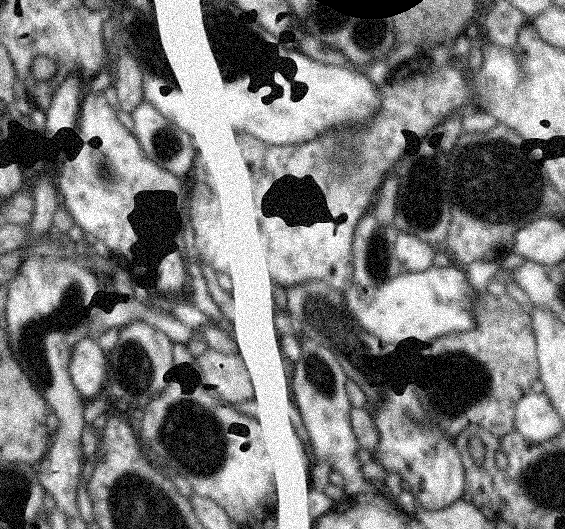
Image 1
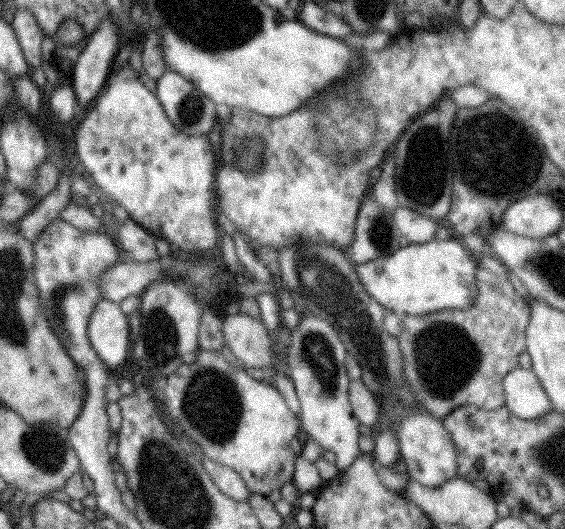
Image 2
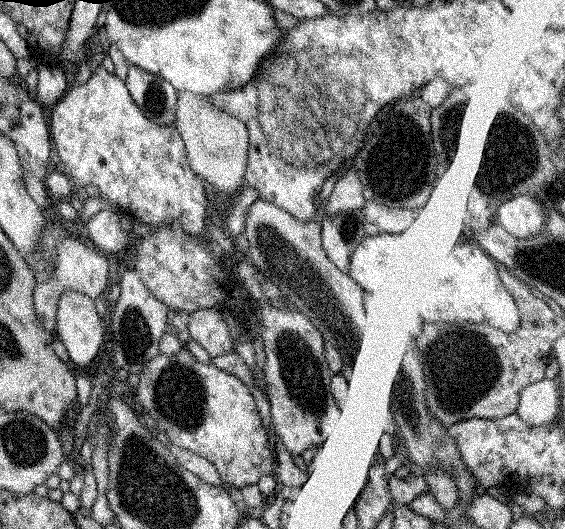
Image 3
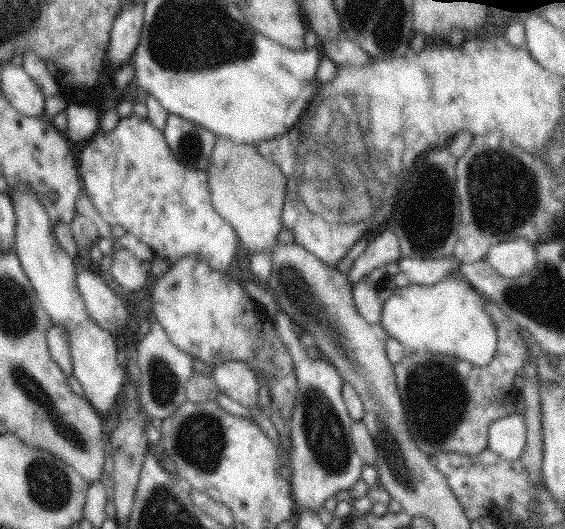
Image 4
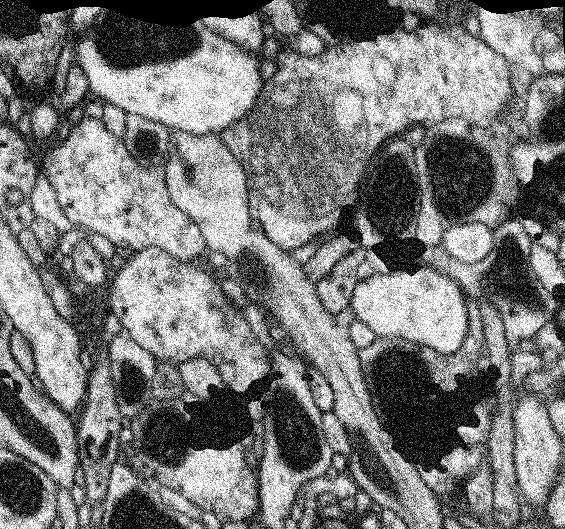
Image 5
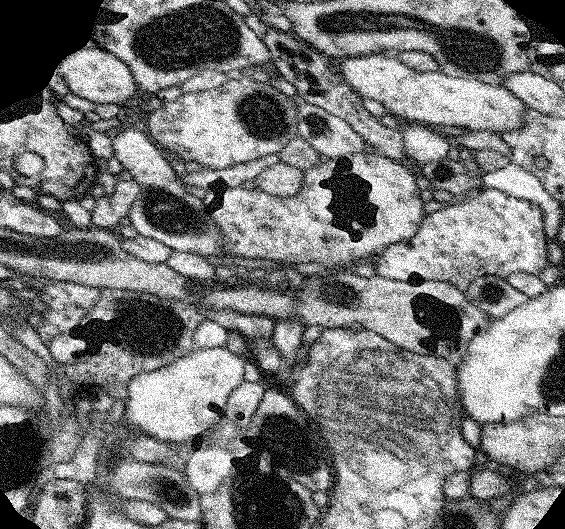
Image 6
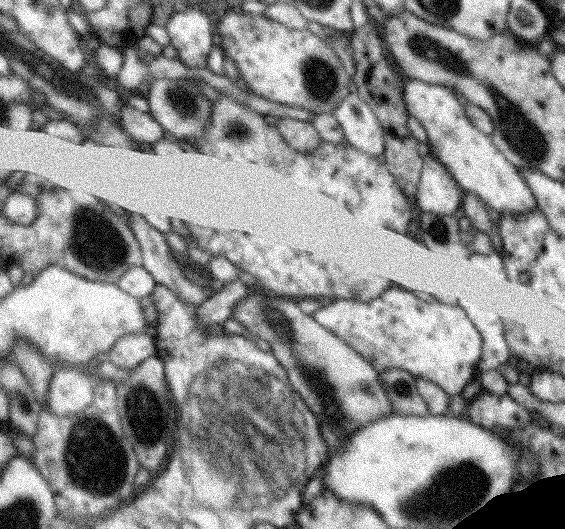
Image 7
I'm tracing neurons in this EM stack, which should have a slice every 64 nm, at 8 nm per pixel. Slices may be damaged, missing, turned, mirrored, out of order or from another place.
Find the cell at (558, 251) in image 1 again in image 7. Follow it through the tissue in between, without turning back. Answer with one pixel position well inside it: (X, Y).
(69, 390)

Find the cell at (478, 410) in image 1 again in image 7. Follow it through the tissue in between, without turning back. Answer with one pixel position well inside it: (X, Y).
(75, 229)

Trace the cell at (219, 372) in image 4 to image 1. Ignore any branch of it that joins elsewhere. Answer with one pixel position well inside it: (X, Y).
(229, 376)

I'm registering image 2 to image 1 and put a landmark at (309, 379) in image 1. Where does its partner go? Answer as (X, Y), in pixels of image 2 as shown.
(308, 352)

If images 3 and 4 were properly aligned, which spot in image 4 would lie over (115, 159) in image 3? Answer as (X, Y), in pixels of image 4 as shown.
(145, 202)

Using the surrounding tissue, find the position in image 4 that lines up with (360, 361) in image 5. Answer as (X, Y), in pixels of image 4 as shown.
(392, 371)

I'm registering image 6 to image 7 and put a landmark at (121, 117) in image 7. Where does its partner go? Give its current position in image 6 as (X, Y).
(121, 253)

